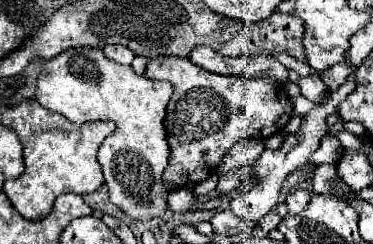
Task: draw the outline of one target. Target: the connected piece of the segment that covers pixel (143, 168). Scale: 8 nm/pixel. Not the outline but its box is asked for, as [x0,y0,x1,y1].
[36,47,172,219]

